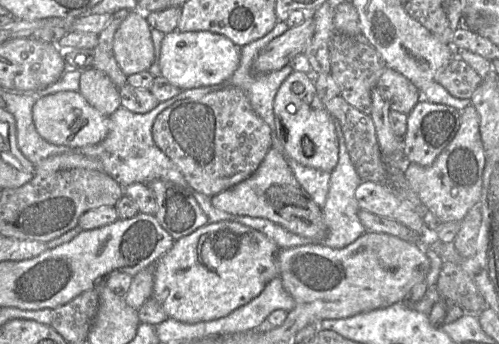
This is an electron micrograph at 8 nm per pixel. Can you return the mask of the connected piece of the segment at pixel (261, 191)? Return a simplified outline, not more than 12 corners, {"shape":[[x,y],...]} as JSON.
{"shape":[[273,147],[252,175],[211,197],[305,238],[327,235],[321,208]]}

